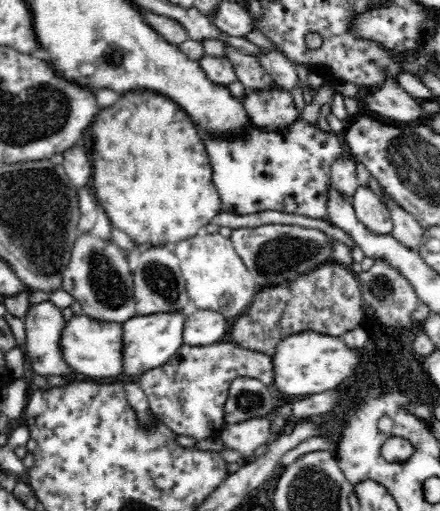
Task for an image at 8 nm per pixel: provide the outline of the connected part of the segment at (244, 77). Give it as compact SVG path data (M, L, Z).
M223 40L222 43L224 57L230 60L237 79L244 84L246 89L258 88L258 90L262 90L264 88L266 90L275 85L272 76L264 69L256 56L249 56L237 51L235 47L231 47Z

